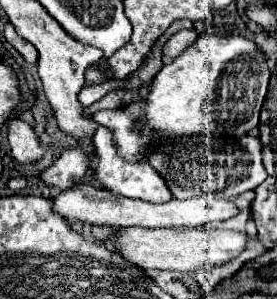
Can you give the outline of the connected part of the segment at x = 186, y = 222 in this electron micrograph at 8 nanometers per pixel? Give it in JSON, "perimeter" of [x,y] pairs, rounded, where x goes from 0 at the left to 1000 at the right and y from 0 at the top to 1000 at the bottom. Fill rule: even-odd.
{"perimeter":[[[289,615],[274,635],[231,635],[188,669],[188,696],[202,716],[231,722],[238,742],[296,742],[347,756],[513,756],[513,763],[729,763],[794,736],[823,736],[859,716],[859,696],[830,669],[794,669],[773,656],[715,656],[686,669],[635,669],[592,682],[542,682],[520,669],[469,669],[448,656],[412,656],[390,635],[361,635],[332,615]]]}

